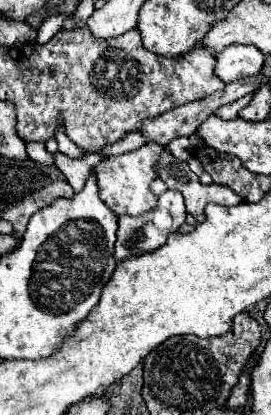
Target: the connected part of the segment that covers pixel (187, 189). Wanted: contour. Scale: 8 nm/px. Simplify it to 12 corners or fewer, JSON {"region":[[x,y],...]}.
{"region":[[168,148],[156,162],[158,178],[182,192],[188,214],[206,218],[210,202],[236,206],[242,198],[226,186],[204,186]]}

